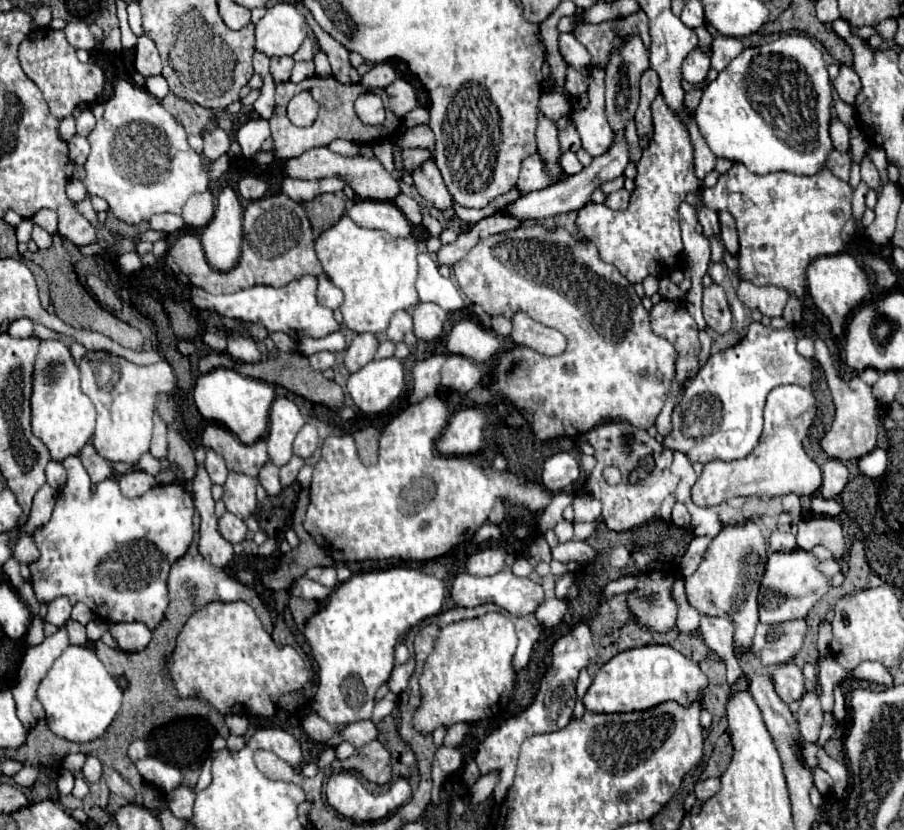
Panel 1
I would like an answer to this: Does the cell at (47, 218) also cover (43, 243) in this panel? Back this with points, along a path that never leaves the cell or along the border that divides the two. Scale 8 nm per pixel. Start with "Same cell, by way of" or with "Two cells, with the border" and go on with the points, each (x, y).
Two cells, with the border (33, 224), (40, 225), (40, 227), (43, 227), (44, 229), (46, 229), (46, 231), (55, 234)

